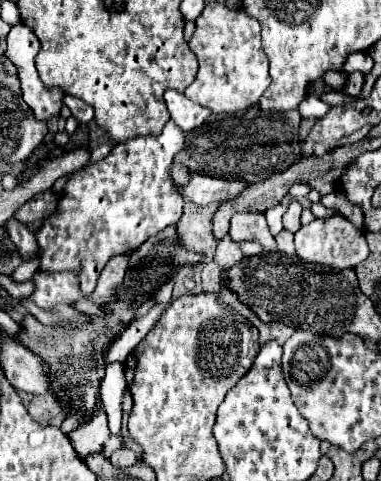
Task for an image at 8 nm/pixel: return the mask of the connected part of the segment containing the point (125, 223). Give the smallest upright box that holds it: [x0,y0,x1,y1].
[37,122,185,294]

